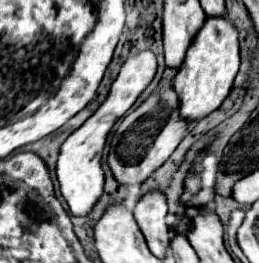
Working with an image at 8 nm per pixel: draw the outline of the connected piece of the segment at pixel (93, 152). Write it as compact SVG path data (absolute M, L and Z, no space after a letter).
M141 51L133 57L129 57L123 63L117 79L113 81L111 91L109 91L107 99L103 101L103 105L77 131L73 131L61 145L61 153L57 159L57 179L59 179L61 195L67 201L71 215L75 215L75 217L89 215L91 209L95 207L95 203L101 199L101 195L103 195L101 155L103 155L107 135L113 129L115 121L119 117L123 117L129 111L129 107L137 101L137 97L147 89L147 85L155 77L155 73L157 73L157 61L151 51Z

